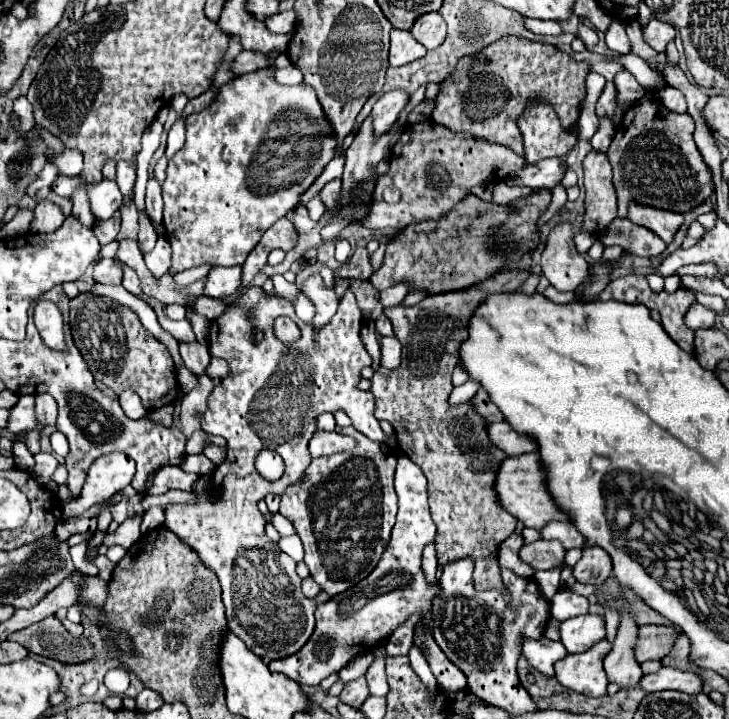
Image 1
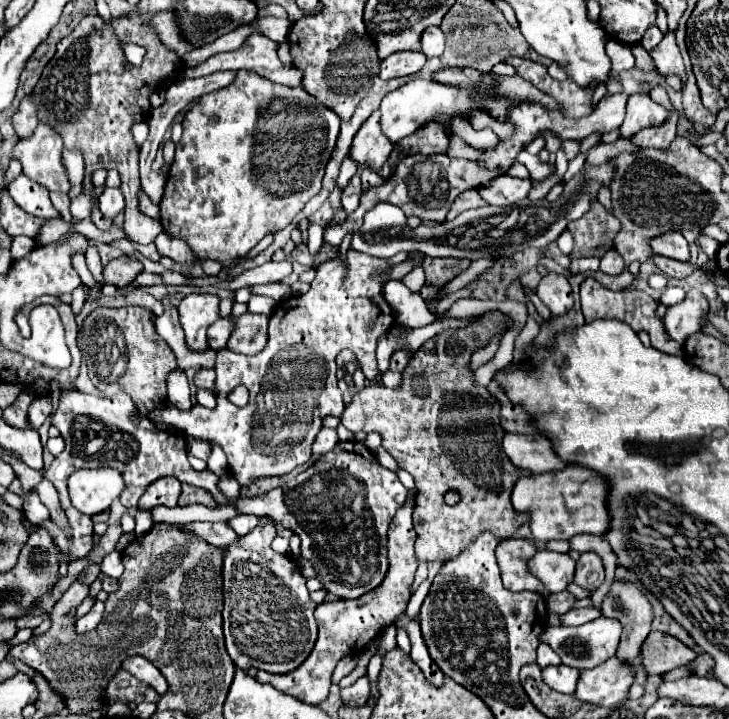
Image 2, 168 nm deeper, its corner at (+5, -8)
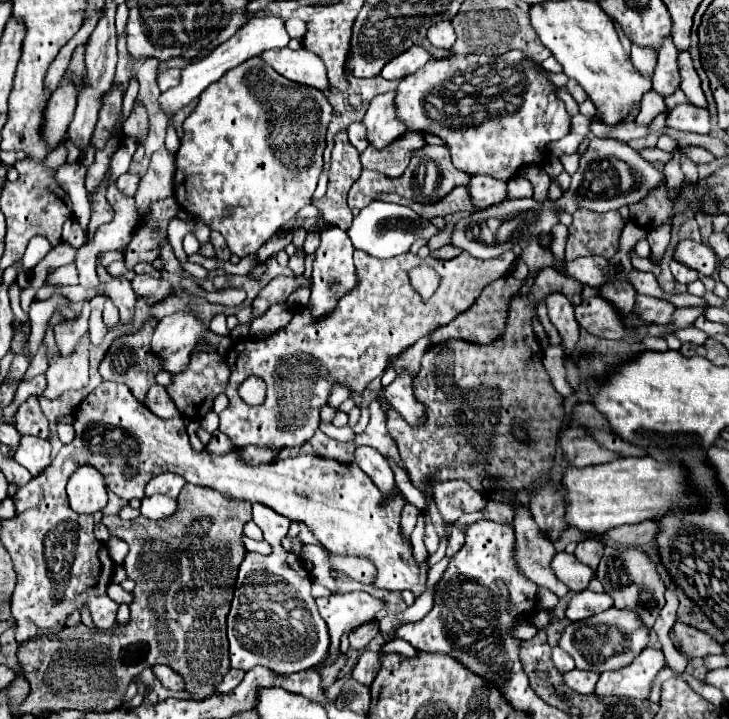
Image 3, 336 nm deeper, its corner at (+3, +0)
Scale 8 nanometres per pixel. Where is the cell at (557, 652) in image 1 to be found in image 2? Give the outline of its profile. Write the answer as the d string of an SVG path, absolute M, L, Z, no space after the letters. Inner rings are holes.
M564 664L542 668L542 678L546 680L546 684L550 684L550 688L562 694L574 694L578 674L580 672L576 668L566 668Z

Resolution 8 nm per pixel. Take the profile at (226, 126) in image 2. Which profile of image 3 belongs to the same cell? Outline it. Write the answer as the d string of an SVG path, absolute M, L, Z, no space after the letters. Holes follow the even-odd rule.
M254 56L254 58L238 64L236 68L228 70L218 82L214 82L200 94L198 108L184 122L184 138L182 138L180 150L176 154L178 168L176 168L176 176L174 176L174 192L176 192L178 206L182 210L186 210L188 214L204 220L210 228L216 228L226 238L226 244L232 254L236 254L240 258L254 254L270 236L274 236L290 218L294 218L300 208L310 204L312 194L318 184L318 176L322 172L322 152L326 146L326 128L328 128L330 118L332 118L332 106L328 104L324 92L310 88L310 86L300 86L292 80L286 80L284 76L274 72L268 64L264 64L264 60L260 60L260 56Z

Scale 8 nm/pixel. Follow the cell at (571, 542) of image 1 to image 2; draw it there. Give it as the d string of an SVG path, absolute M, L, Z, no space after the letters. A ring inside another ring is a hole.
M580 534L580 536L570 538L568 542L570 542L570 550L578 550L578 552L596 552L600 558L604 558L606 578L608 578L608 580L614 578L614 570L616 570L616 554L612 552L610 544L608 544L602 536Z

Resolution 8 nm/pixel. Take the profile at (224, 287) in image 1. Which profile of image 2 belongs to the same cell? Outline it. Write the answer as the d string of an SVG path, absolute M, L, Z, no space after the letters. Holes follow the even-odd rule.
M188 294L182 298L178 306L180 314L180 324L186 332L186 344L192 350L206 350L208 340L206 340L206 330L210 324L214 324L220 314L218 314L218 304L220 296L218 294Z

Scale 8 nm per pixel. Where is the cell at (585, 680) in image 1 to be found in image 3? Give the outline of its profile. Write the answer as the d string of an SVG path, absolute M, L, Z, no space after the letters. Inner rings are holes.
M646 648L630 666L612 672L602 672L596 684L596 694L644 700L650 696L652 682L664 666L664 652L656 648Z

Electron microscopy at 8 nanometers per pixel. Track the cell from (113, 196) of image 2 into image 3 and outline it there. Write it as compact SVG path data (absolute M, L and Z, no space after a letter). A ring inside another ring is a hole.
M126 172L116 180L116 186L126 194L126 196L134 196L138 190L138 182L140 182L140 174L134 172Z

